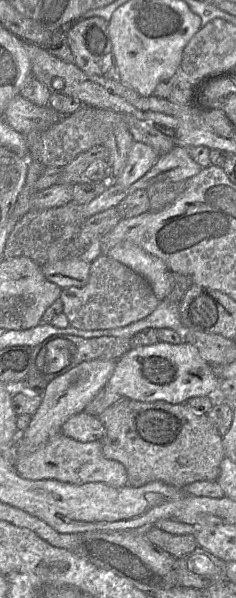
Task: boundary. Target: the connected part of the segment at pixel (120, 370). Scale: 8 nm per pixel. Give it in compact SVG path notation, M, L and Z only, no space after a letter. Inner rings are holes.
M159 341L153 345L131 348L117 359L106 388L131 400L180 404L192 397L214 396L219 385L220 378L196 347L186 342L171 344Z

